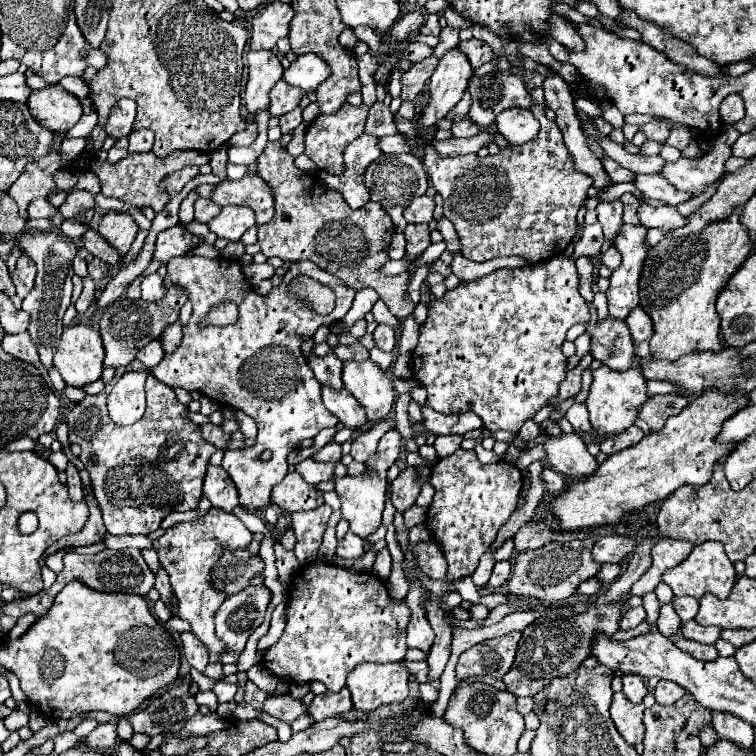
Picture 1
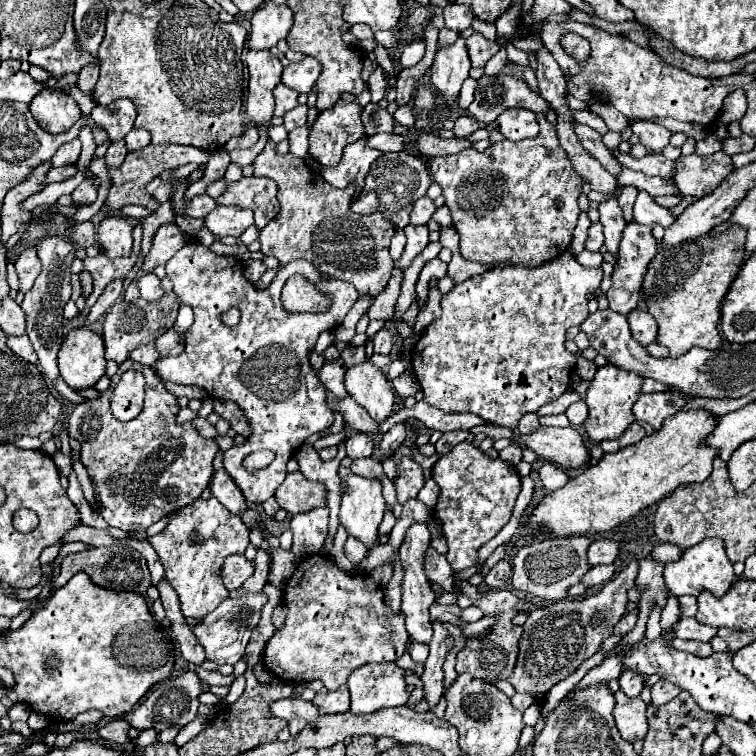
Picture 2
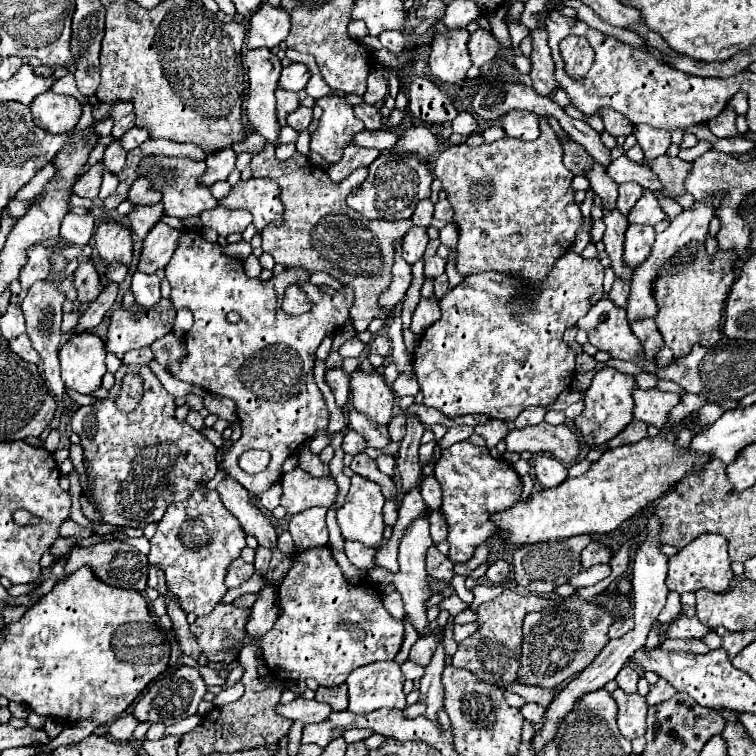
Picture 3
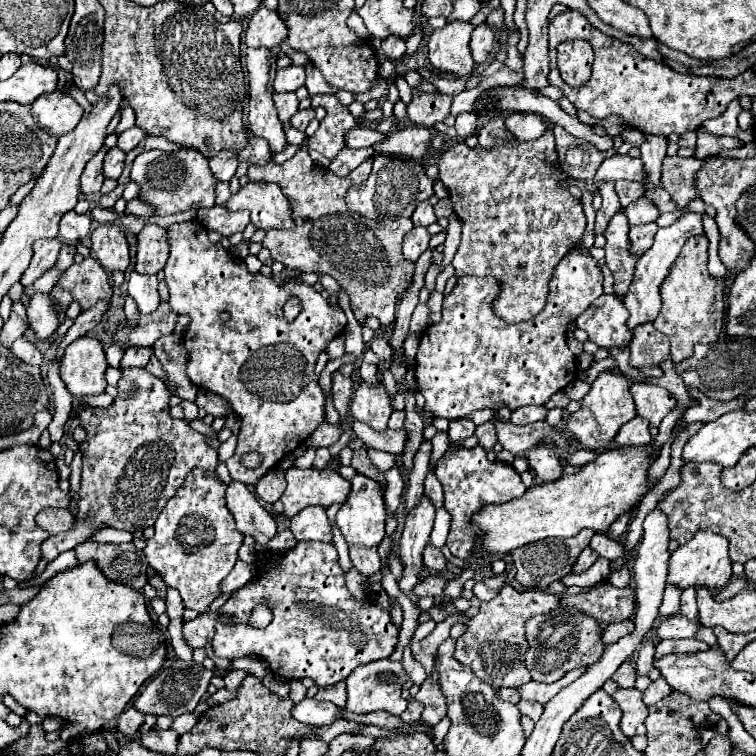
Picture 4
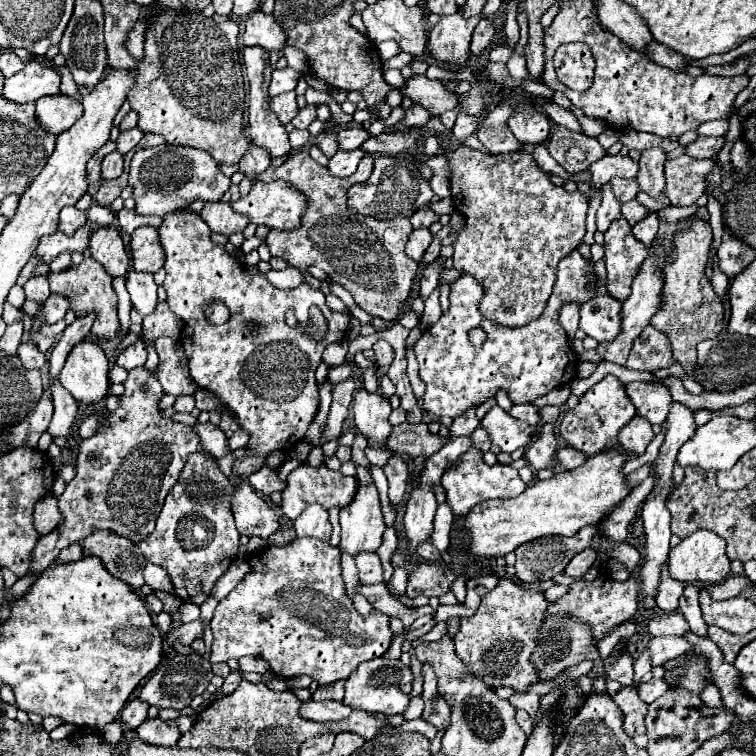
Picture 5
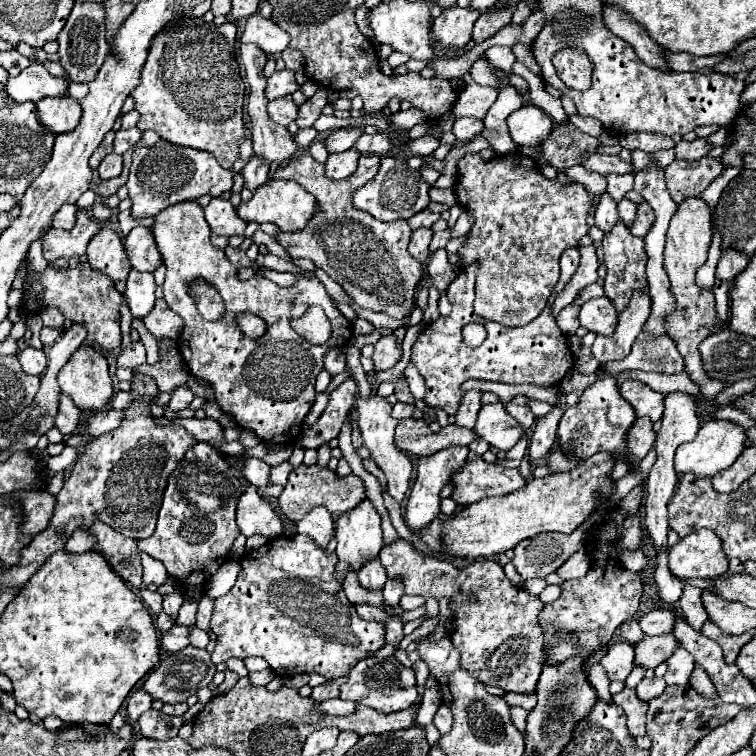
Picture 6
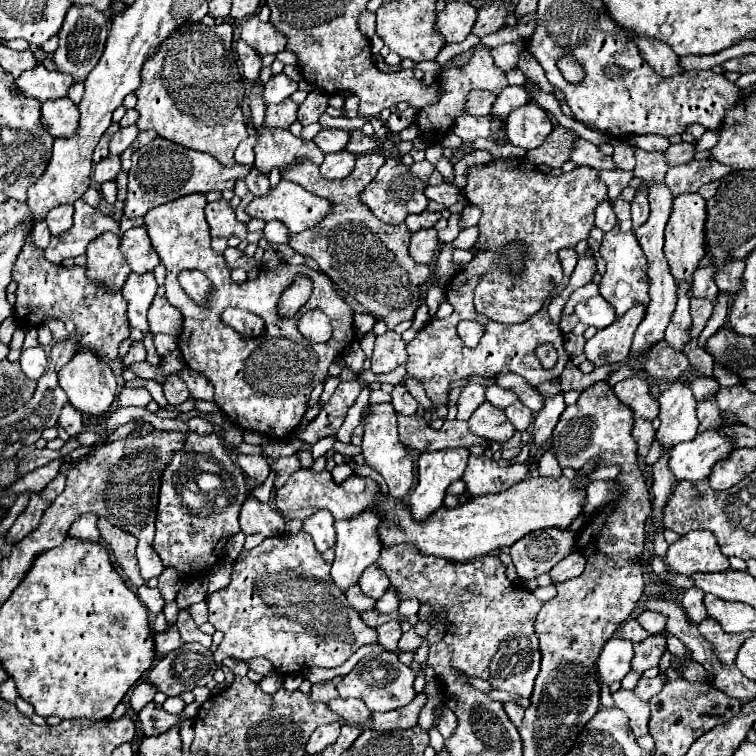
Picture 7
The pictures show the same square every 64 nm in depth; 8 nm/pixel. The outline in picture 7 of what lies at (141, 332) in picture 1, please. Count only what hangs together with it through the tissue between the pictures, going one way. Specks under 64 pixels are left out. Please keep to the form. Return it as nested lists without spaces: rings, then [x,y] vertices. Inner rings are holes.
[[[156,296],[150,310],[148,310],[148,324],[154,334],[170,334],[178,336],[182,328],[180,310],[174,308],[164,296]]]

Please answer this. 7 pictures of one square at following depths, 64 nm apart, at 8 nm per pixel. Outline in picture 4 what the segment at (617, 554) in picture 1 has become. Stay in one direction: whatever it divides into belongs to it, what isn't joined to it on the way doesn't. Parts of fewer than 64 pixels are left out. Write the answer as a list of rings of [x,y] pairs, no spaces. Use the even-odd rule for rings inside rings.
[[[584,548],[576,560],[576,566],[572,568],[572,574],[580,574],[580,572],[588,570],[596,562],[596,558],[598,558],[598,552],[594,552],[592,548]]]

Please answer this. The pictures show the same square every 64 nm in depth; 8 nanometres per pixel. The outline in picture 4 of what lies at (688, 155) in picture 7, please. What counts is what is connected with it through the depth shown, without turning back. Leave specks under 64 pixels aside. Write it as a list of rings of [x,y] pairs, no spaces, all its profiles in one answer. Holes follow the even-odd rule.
[[[698,130],[698,142],[694,148],[694,156],[696,158],[708,158],[708,156],[718,156],[722,150],[728,148],[740,148],[742,142],[738,138],[730,138],[730,136],[714,136],[708,134],[704,130]]]

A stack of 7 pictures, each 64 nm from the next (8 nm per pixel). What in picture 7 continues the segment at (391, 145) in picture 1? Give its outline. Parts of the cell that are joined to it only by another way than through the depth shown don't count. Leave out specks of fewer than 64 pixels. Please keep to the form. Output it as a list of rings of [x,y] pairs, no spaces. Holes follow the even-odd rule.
[[[324,128],[314,136],[314,144],[318,144],[318,148],[328,154],[328,152],[340,152],[346,142],[348,142],[348,134],[346,130],[334,130],[334,128]]]

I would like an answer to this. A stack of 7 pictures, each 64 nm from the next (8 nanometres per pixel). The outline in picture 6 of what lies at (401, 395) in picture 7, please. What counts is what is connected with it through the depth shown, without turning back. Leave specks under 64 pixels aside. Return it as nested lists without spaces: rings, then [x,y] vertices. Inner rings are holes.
[[[396,402],[394,404],[394,410],[392,410],[392,416],[396,418],[396,420],[402,420],[402,418],[410,418],[412,414],[414,414],[414,410],[416,410],[416,406],[414,404],[404,404],[404,402]]]

